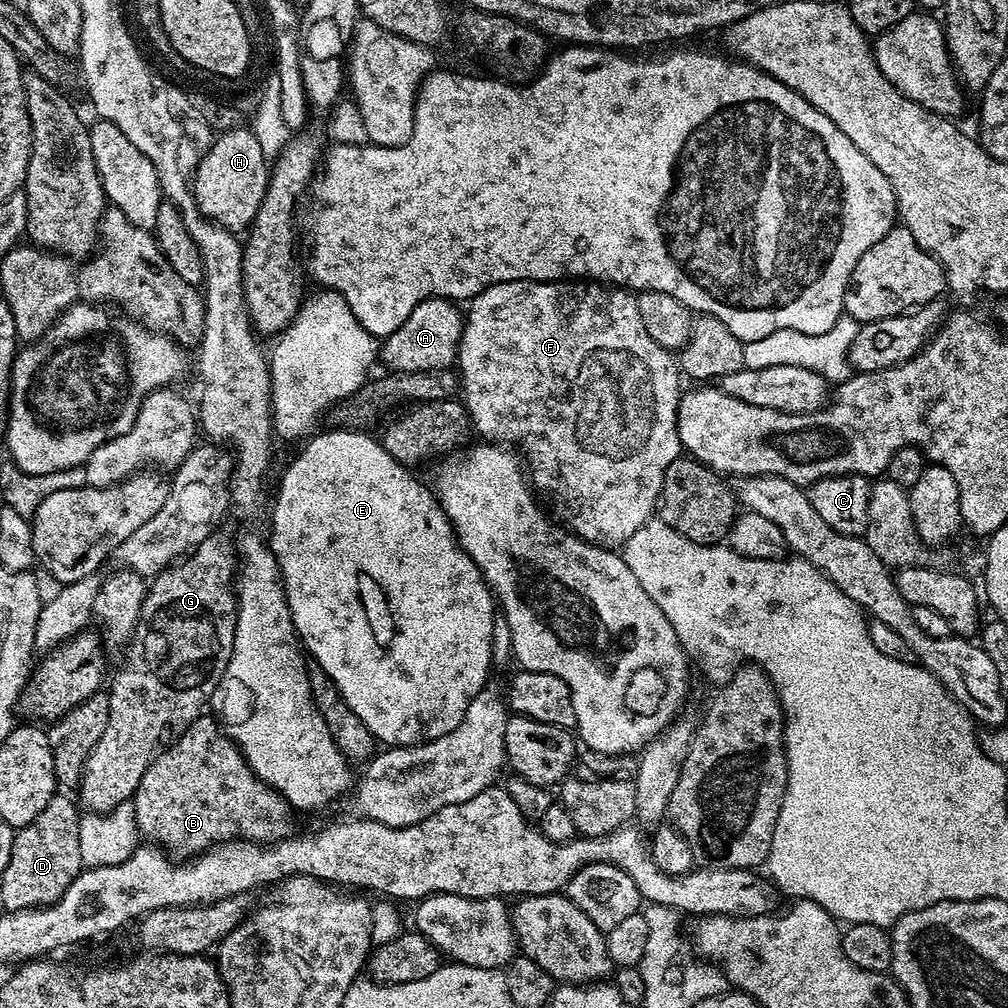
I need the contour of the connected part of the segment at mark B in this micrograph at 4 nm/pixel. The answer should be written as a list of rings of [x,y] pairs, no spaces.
[[[204,719],[193,720],[168,749],[165,747],[157,751],[146,774],[142,774],[142,782],[138,782],[136,795],[130,801],[137,833],[172,858],[198,856],[209,848],[223,844],[225,840],[239,838],[261,845],[285,839],[293,831],[292,824],[288,821],[294,815],[292,805],[284,799],[281,792],[275,792],[270,785],[255,776],[236,743],[215,719]]]

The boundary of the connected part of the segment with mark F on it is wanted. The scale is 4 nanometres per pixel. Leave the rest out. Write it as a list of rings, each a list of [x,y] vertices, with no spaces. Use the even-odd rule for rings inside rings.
[[[588,278],[511,280],[492,284],[472,297],[470,307],[472,309],[467,309],[464,332],[460,336],[458,369],[460,368],[461,374],[464,375],[462,403],[468,410],[471,427],[475,431],[477,428],[484,435],[481,437],[485,441],[507,442],[509,445],[517,444],[512,445],[517,449],[524,448],[522,460],[535,495],[567,531],[578,539],[585,540],[588,544],[596,544],[600,548],[623,549],[624,543],[634,538],[634,533],[647,520],[653,519],[658,508],[666,466],[670,466],[670,462],[682,455],[676,421],[676,411],[682,395],[682,372],[678,367],[677,357],[669,349],[658,346],[658,342],[654,342],[650,334],[646,334],[646,326],[642,326],[642,317],[638,315],[636,296],[631,291],[603,282],[593,282]]]

